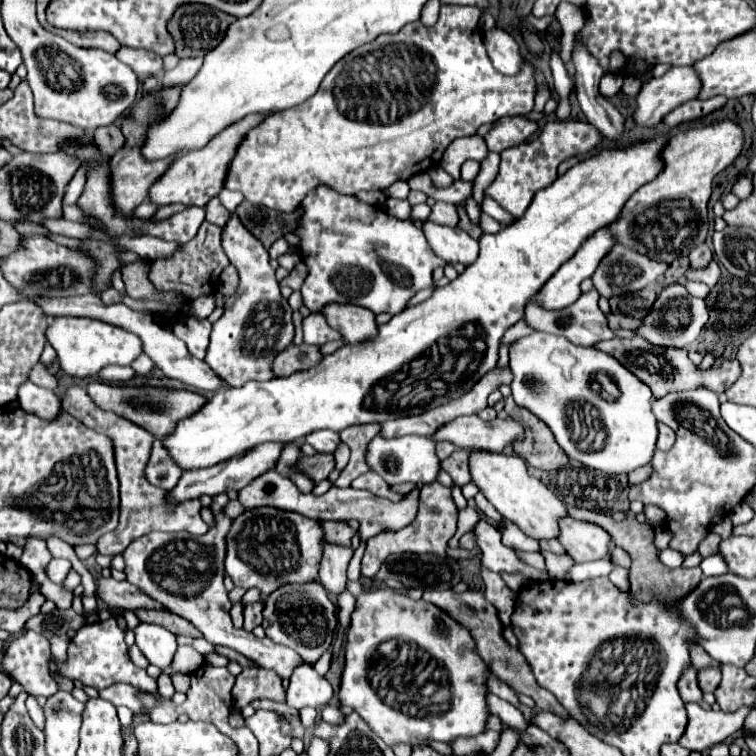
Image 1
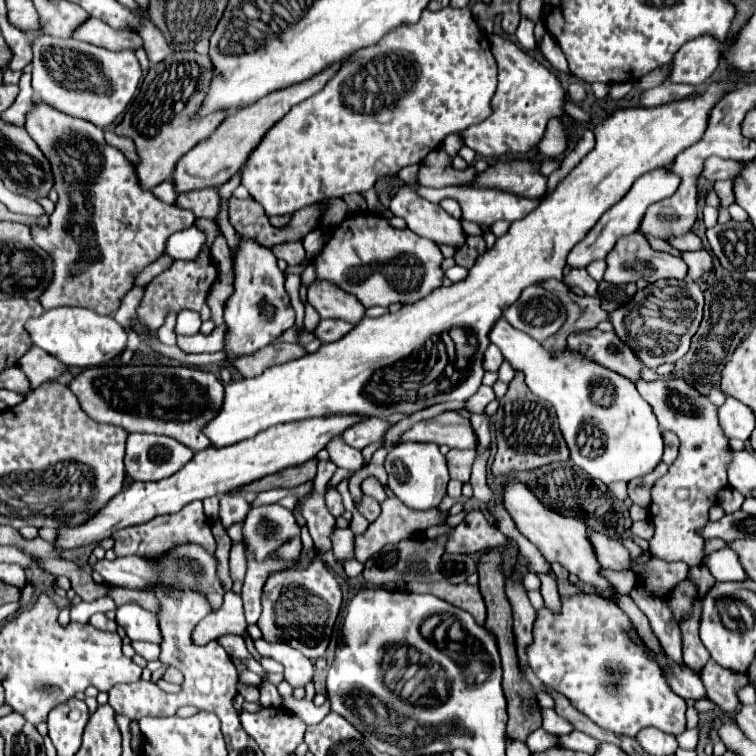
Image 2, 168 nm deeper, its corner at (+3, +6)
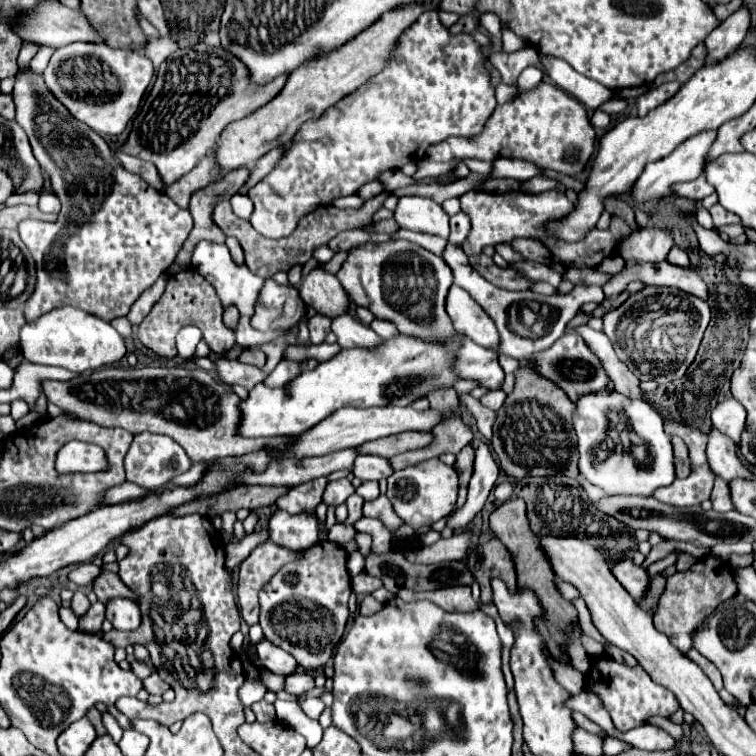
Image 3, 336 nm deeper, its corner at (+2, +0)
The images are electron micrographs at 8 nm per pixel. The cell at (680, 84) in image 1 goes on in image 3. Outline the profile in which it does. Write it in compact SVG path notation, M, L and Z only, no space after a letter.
M747 7L737 9L731 17L727 17L723 23L719 23L711 35L705 39L707 45L707 61L705 63L715 63L723 57L729 55L729 51L737 49L741 45L741 41L745 39L747 31L751 25L751 15Z

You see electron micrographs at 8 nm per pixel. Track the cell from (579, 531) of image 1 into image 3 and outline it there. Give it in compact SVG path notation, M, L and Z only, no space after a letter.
M625 559L613 567L613 575L629 591L629 595L635 601L645 599L645 595L649 591L649 575L643 567L637 567L631 559Z

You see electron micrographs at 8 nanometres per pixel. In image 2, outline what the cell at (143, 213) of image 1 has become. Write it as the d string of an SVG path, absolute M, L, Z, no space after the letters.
M164 181L164 183L156 185L156 187L152 189L152 193L154 193L160 201L164 201L164 203L174 203L174 199L176 199L176 191L174 191L174 185L172 185L170 181Z

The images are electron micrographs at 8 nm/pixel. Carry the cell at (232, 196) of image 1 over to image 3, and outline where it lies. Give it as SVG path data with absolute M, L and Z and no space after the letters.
M237 193L229 201L231 201L231 207L233 207L237 217L241 217L241 219L249 219L251 217L251 213L253 213L253 201L247 195L239 195Z

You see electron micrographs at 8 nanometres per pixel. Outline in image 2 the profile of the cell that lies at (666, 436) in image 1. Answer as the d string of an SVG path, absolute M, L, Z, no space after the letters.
M662 431L662 437L664 437L664 457L662 457L662 461L666 465L672 465L672 461L678 455L678 437L672 431Z

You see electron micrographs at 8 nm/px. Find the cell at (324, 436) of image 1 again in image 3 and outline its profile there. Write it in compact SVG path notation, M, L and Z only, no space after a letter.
M357 455L353 475L361 481L381 481L393 473L391 461L379 455Z

